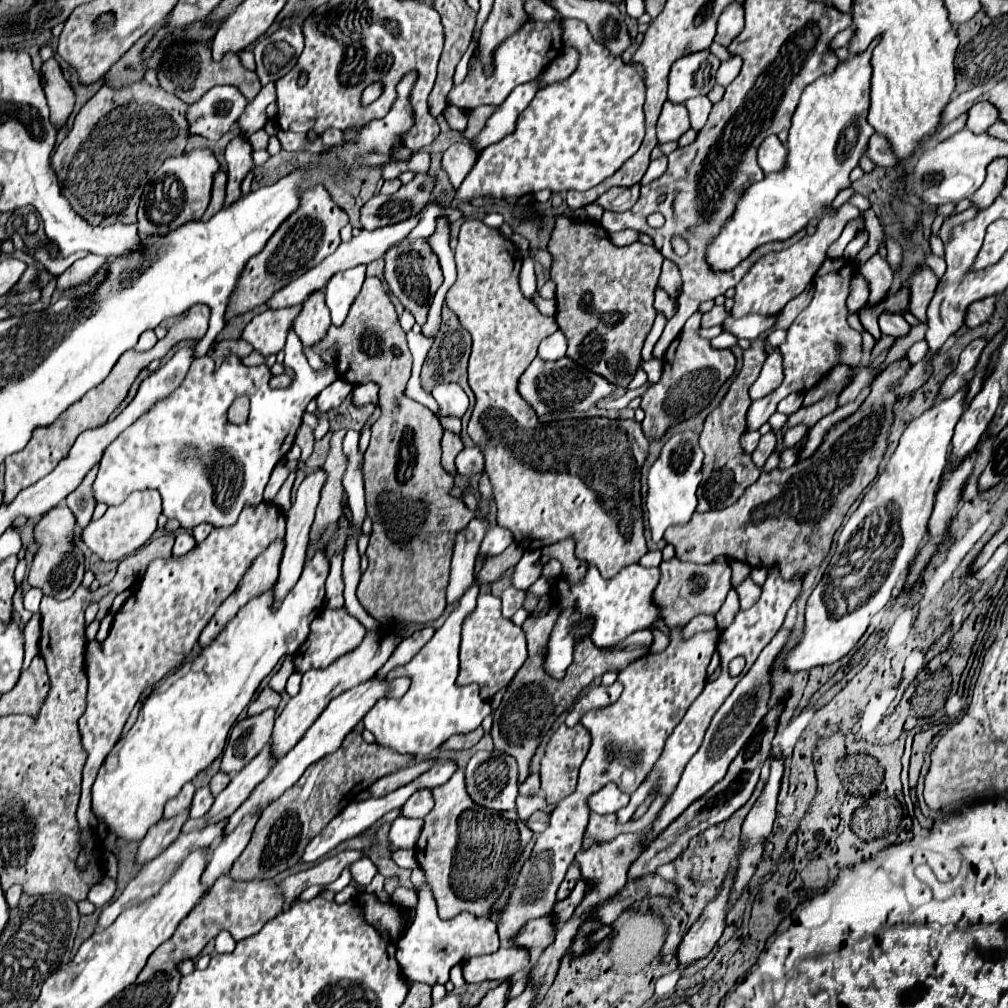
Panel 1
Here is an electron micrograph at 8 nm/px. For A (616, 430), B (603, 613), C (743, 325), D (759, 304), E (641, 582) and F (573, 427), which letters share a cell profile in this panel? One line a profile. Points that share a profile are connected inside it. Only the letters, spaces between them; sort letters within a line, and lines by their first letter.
A F
B E
C
D

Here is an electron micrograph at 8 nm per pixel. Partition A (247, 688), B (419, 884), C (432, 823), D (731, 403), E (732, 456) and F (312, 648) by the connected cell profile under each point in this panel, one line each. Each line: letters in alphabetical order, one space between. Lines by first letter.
A
B
C
D E
F

